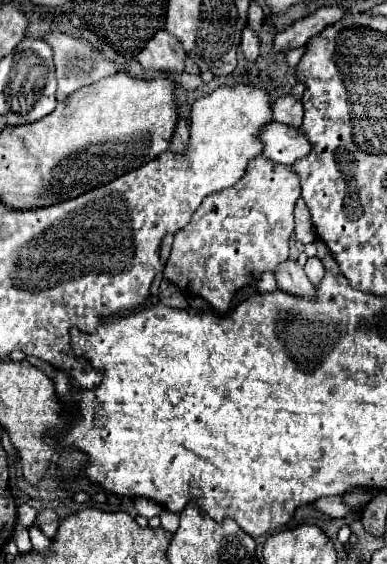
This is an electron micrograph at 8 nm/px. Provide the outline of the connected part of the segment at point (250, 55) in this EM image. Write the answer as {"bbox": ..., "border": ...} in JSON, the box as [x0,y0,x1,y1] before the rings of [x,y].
{"bbox":[241,27,259,61],"border":[[[251,27],[243,29],[243,37],[241,37],[241,49],[247,61],[255,61],[259,55],[259,37],[255,35],[255,31]]]}

